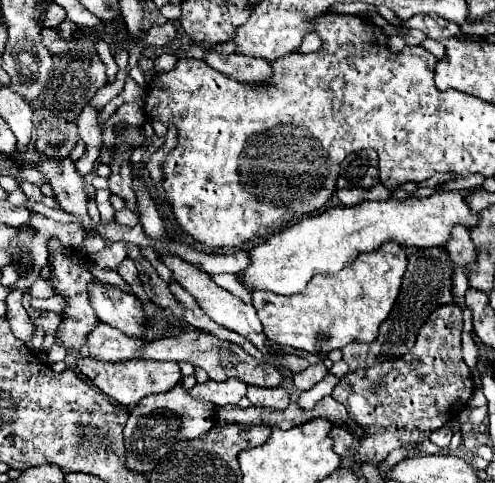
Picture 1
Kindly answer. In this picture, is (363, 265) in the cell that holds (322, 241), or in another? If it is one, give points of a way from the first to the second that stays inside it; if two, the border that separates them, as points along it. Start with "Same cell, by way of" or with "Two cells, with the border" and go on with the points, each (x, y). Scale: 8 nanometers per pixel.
Two cells, with the border (310, 280), (316, 274), (336, 274), (336, 272), (349, 266), (358, 257), (358, 254), (376, 251), (384, 242), (395, 242)

